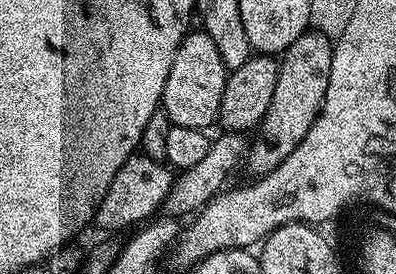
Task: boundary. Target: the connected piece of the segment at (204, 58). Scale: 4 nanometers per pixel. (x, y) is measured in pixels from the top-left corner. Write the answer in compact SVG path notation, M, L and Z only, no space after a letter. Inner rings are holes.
M201 29L191 30L180 41L172 69L168 69L168 81L164 81L161 110L165 111L171 124L188 129L210 129L218 123L220 99L224 97L224 85L228 72L216 49L212 37Z

